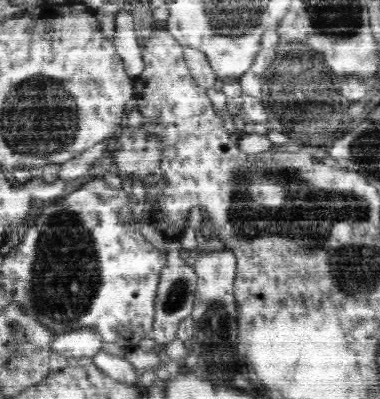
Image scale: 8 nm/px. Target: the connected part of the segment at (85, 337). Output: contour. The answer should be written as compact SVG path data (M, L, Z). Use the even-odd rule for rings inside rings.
M78 329L67 333L54 334L52 352L66 358L93 357L103 350L103 338L93 329Z

